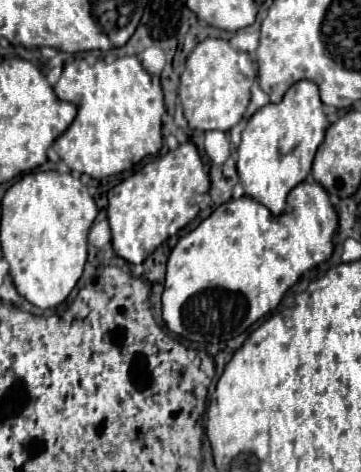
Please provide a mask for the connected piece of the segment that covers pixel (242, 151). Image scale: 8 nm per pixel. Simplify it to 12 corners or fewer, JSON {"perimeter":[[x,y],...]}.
{"perimeter":[[294,83],[242,131],[246,195],[282,215],[328,125],[318,85]]}

